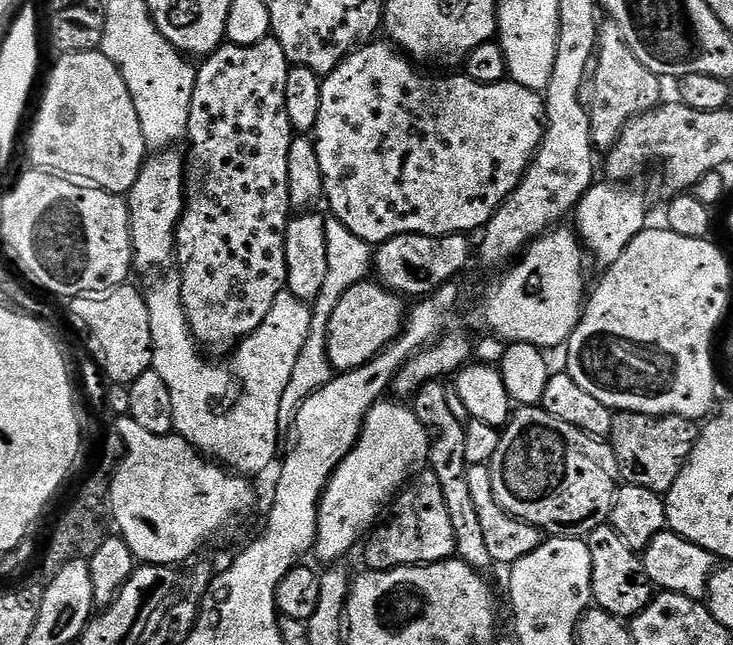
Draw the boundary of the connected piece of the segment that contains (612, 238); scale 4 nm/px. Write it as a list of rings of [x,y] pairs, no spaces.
[[[624,182],[600,183],[593,183],[592,188],[586,190],[578,202],[574,213],[574,228],[591,259],[593,256],[601,266],[607,266],[618,262],[618,258],[622,258],[622,250],[626,250],[636,235],[644,231],[644,196]]]

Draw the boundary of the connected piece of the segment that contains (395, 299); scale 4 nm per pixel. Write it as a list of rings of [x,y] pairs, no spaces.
[[[365,282],[350,286],[334,306],[328,327],[328,357],[337,373],[370,362],[383,348],[400,335],[406,319],[405,301],[379,282]]]

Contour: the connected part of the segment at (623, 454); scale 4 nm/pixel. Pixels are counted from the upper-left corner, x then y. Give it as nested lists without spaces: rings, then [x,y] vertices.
[[[616,412],[612,418],[610,443],[625,484],[646,486],[666,494],[686,466],[698,435],[697,421],[681,416],[647,416],[637,412]]]

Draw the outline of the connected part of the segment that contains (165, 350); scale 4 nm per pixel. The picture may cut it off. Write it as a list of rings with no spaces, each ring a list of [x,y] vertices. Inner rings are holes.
[[[172,274],[154,281],[146,288],[146,299],[150,310],[152,335],[151,371],[162,374],[166,387],[170,389],[170,398],[174,402],[175,435],[189,440],[197,452],[205,457],[248,478],[256,478],[259,472],[266,471],[272,463],[275,465],[276,451],[280,448],[282,435],[278,422],[282,394],[290,383],[290,374],[294,374],[298,354],[302,354],[302,346],[306,346],[306,338],[312,329],[312,309],[309,301],[294,298],[294,294],[286,290],[280,292],[274,306],[270,306],[270,314],[266,314],[262,326],[258,326],[254,334],[250,334],[236,345],[231,355],[224,358],[229,360],[224,360],[221,364],[211,364],[200,357],[201,349],[196,337],[192,335],[192,328],[184,313],[179,275]]]

